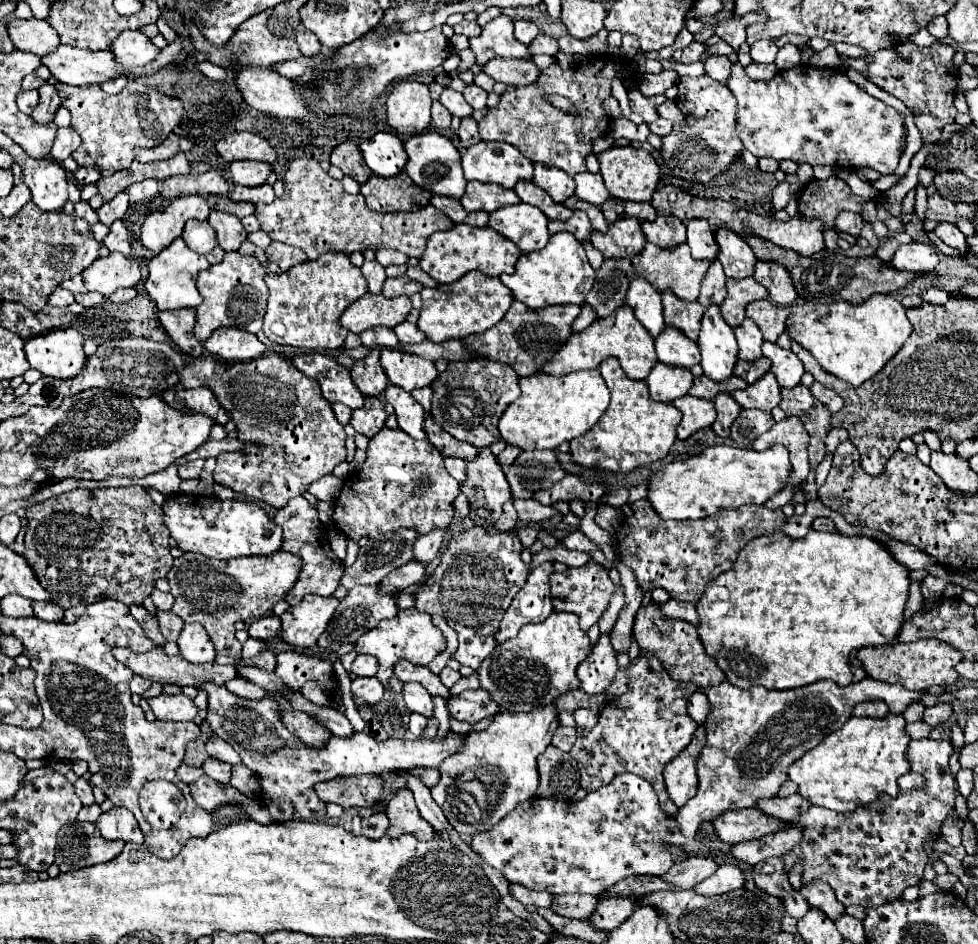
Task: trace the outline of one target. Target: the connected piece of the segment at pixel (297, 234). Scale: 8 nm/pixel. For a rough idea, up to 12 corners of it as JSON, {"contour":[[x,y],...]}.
{"contour":[[310,158],[282,198],[256,204],[272,240],[326,252],[390,248],[420,258],[454,226],[432,204],[372,212]]}

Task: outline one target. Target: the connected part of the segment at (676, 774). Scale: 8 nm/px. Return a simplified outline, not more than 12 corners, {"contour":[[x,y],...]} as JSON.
{"contour":[[704,726],[664,766],[670,800],[682,808],[698,786],[696,758],[706,742]]}

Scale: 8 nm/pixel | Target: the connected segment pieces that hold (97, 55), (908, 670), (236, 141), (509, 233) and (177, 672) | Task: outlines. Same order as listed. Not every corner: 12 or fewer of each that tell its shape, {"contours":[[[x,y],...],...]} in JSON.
{"contours":[[[58,46],[40,62],[58,82],[102,84],[122,70],[108,50]],[[918,640],[858,650],[866,674],[906,690],[950,686],[960,652]],[[234,132],[216,144],[228,164],[276,162],[276,150],[252,132]],[[530,204],[490,214],[522,252],[548,244],[548,218]],[[162,648],[112,656],[136,676],[158,684],[224,684],[236,666],[192,664]]]}

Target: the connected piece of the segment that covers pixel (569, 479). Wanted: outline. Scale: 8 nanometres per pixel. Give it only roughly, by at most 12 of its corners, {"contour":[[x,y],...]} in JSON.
{"contour":[[568,474],[532,498],[554,506],[560,500],[596,502],[602,484],[586,484]]}

